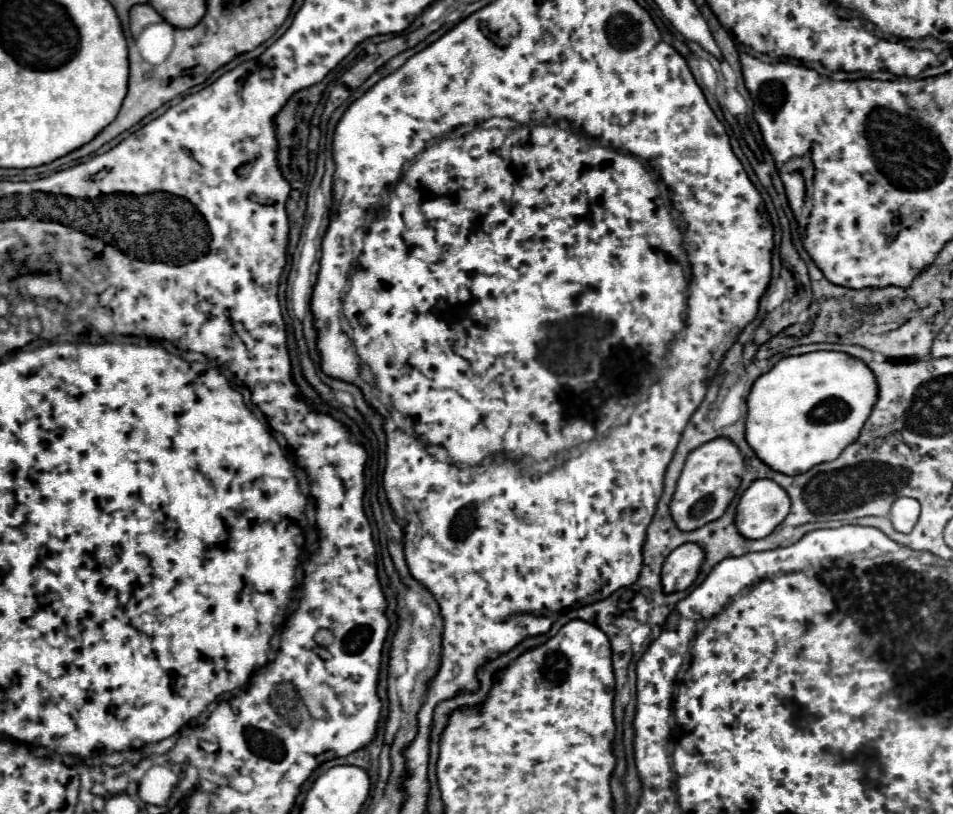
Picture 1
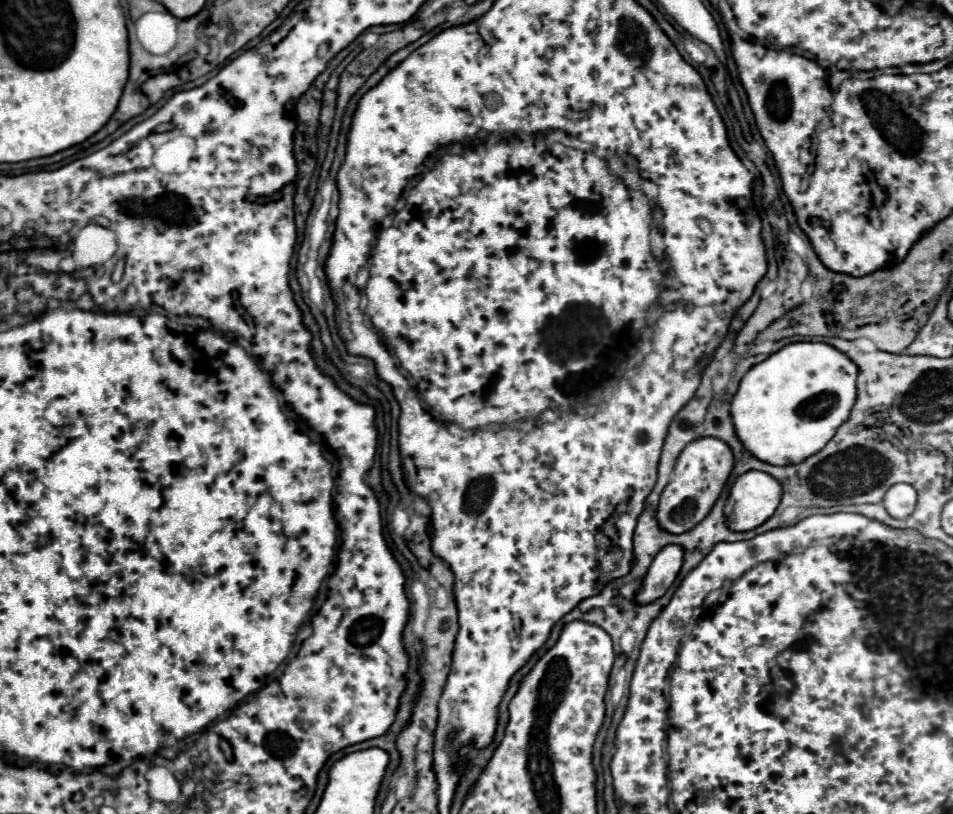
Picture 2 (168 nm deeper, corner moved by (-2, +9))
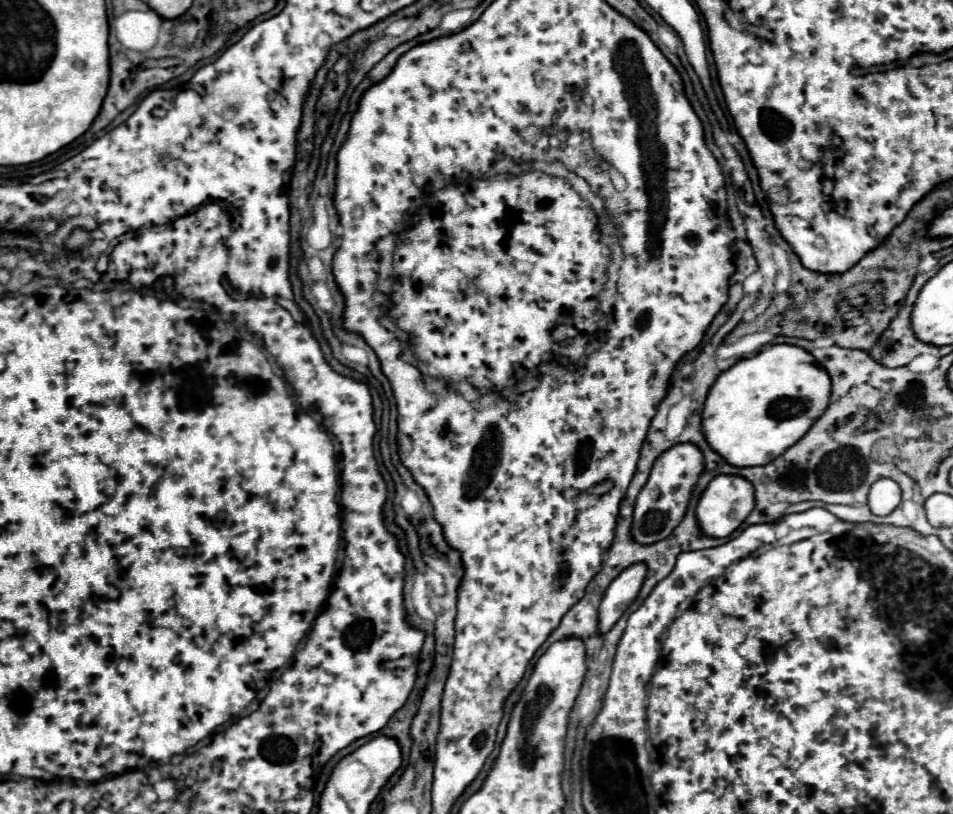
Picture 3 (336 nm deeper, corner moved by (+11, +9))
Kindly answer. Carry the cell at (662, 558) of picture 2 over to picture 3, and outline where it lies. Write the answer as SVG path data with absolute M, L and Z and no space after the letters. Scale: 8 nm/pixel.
M635 564L623 570L605 590L603 600L599 604L599 634L607 634L611 626L621 618L621 614L629 608L629 604L635 600L643 578L645 578L645 566Z

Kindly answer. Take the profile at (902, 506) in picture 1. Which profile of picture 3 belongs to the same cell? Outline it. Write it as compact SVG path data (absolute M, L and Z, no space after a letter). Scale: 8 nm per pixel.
M879 478L869 490L869 508L877 516L891 514L901 502L899 484L891 478Z

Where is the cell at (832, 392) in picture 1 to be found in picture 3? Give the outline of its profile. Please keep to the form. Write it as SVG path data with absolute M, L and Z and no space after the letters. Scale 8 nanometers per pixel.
M771 344L751 358L737 360L731 368L719 374L715 384L709 388L703 406L701 414L703 434L711 450L715 450L731 466L769 464L789 446L793 446L799 438L803 438L803 434L807 434L813 422L829 406L829 392L831 392L829 374L813 360L813 356L807 350L791 344Z

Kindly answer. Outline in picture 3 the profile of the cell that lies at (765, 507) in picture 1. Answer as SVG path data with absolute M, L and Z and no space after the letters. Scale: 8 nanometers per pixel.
M715 476L709 486L705 488L705 492L699 498L697 510L695 510L695 518L699 522L699 530L703 530L703 534L711 536L711 538L725 538L729 536L733 530L739 528L739 524L749 516L749 512L755 506L755 496L753 496L753 486L751 482L747 482L741 476Z

